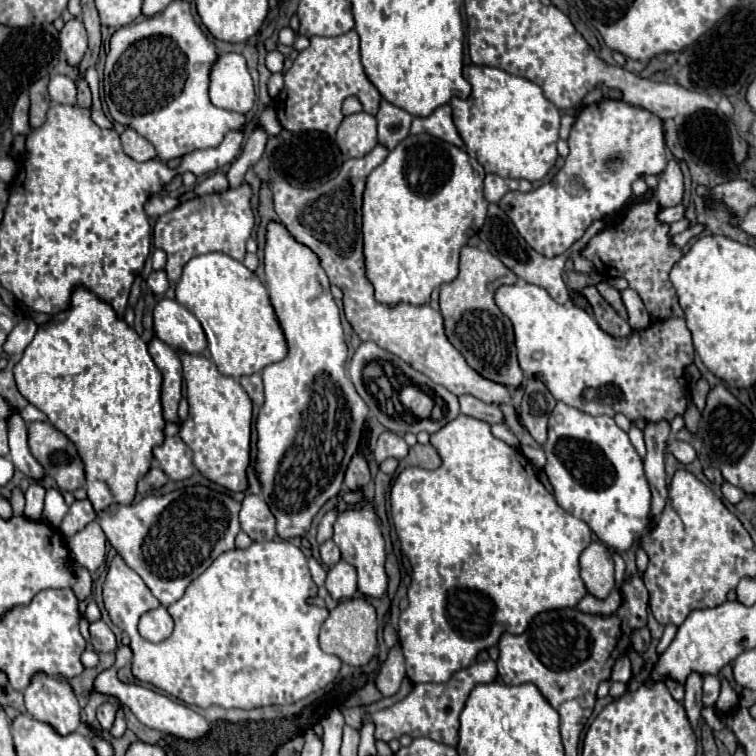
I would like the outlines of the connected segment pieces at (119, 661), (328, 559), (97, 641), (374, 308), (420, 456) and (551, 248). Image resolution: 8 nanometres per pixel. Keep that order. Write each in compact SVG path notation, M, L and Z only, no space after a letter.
M121 645L115 652L116 661L110 669L102 671L98 677L96 677L96 683L94 683L94 689L100 691L100 693L106 693L106 695L114 695L124 707L130 707L130 711L138 717L138 721L142 721L146 727L150 729L156 729L156 731L162 731L162 733L168 733L168 735L174 735L178 739L186 739L186 741L194 741L194 739L202 739L210 727L206 723L206 719L190 709L188 705L180 703L180 701L174 701L172 697L164 695L164 693L158 693L154 689L148 689L148 687L142 687L142 685L134 685L134 683L122 683L118 681L118 670L132 660L133 654L129 646Z
M324 541L320 545L320 555L322 555L322 563L328 567L332 567L340 561L340 549L336 547L334 541Z
M102 619L90 623L90 645L98 653L112 653L112 651L116 651L116 645L118 645L116 637L114 637L114 633L108 629L108 625Z
M376 145L360 159L346 159L338 175L316 189L298 189L284 179L274 181L274 211L280 223L286 225L288 233L318 255L330 283L342 289L344 315L362 341L374 341L382 349L398 355L410 367L424 373L454 395L470 393L486 403L504 403L508 401L510 389L480 377L474 369L468 367L464 357L460 357L460 353L444 337L444 323L438 311L434 311L430 305L410 303L398 303L390 307L380 305L374 299L374 287L366 277L362 253L362 193L366 175L370 175L372 169L376 169L386 159L386 155L388 149L384 145Z
M416 443L414 447L410 447L404 463L416 465L416 467L422 467L422 469L436 469L440 465L440 457L438 457L438 453L432 445Z
M606 99L584 107L578 113L576 123L570 131L568 147L570 155L566 157L566 165L554 175L550 183L544 183L528 193L520 191L506 193L498 203L508 213L514 227L528 241L528 245L532 245L532 249L536 249L546 257L562 255L584 235L584 231L590 227L592 221L604 219L606 215L612 215L622 205L626 205L628 199L632 197L632 183L636 179L646 175L660 175L666 167L666 141L662 119L650 113L648 109L634 107L618 99Z

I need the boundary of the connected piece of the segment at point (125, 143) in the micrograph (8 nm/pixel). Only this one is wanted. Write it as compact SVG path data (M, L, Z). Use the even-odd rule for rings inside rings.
M126 127L124 133L120 135L122 139L122 147L124 147L124 153L128 153L132 159L136 161L150 161L156 157L156 151L154 151L154 145L144 139L142 135L138 135L134 129Z

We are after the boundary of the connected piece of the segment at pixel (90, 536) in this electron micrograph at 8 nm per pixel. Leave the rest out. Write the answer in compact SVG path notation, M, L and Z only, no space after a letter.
M98 521L88 523L82 531L78 531L68 541L68 553L70 559L74 559L78 565L86 567L90 573L96 571L104 559L106 559L106 535L100 529Z

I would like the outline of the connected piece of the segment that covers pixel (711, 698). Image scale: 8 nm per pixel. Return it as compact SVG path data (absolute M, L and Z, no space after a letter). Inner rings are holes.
M706 675L704 677L704 705L714 705L720 695L720 681L716 675Z

